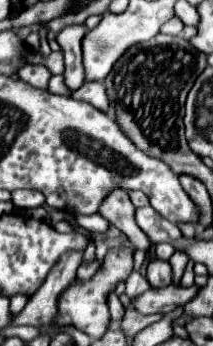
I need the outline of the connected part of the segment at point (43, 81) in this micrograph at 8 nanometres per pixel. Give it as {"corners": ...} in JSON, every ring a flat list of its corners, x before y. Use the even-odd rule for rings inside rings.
{"corners":[[23,67,23,69,19,69,17,77,19,77,19,81,23,81,23,83,27,83,31,87,45,89,51,73,45,67]]}

